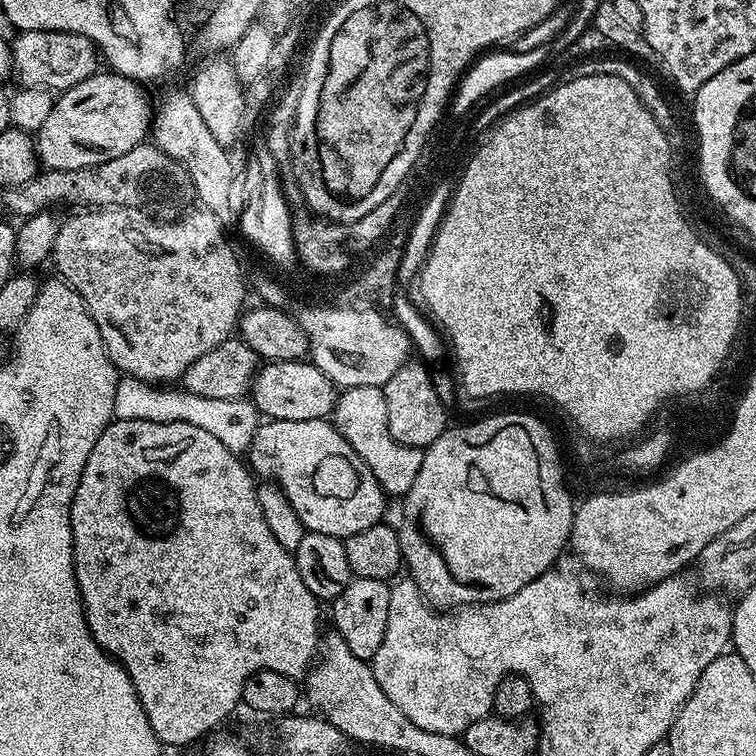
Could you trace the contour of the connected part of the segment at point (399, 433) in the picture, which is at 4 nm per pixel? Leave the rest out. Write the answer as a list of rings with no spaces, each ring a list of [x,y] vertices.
[[[409,362],[401,366],[398,374],[394,374],[394,378],[384,384],[383,390],[390,434],[399,444],[423,450],[429,448],[443,434],[444,429],[449,427],[450,420],[449,409],[434,390],[432,372],[424,369],[423,363],[420,364]]]

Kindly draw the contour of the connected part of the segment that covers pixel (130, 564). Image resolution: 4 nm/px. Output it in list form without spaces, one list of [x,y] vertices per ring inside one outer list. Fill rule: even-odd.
[[[113,419],[106,430],[102,430],[98,442],[94,442],[90,458],[86,458],[86,470],[82,470],[82,478],[70,506],[76,584],[80,588],[90,634],[102,651],[127,670],[130,682],[142,702],[142,710],[150,722],[150,730],[154,730],[161,745],[173,744],[180,748],[183,744],[202,739],[207,732],[215,733],[215,728],[236,707],[241,707],[246,682],[256,672],[277,672],[299,681],[307,677],[308,669],[317,659],[322,643],[321,601],[310,594],[310,590],[306,590],[306,582],[302,582],[302,574],[298,574],[295,555],[287,552],[274,538],[274,534],[270,534],[270,526],[266,526],[266,518],[262,518],[262,506],[258,506],[257,487],[249,465],[237,453],[226,450],[226,446],[222,446],[214,434],[202,430],[202,426],[190,426],[190,422]]]

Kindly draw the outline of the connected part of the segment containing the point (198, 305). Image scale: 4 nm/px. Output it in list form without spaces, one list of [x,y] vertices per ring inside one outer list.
[[[105,207],[103,210],[80,210],[77,216],[72,216],[61,223],[58,230],[58,238],[54,242],[51,263],[56,264],[59,279],[69,284],[82,298],[82,302],[88,307],[89,314],[94,318],[98,330],[102,334],[102,342],[106,346],[108,356],[114,362],[114,366],[125,376],[133,376],[139,380],[147,380],[149,384],[157,386],[167,385],[167,380],[179,381],[184,372],[202,354],[214,350],[224,340],[233,335],[238,321],[242,315],[244,304],[244,272],[240,269],[240,260],[232,249],[230,241],[224,237],[225,225],[212,212],[188,210],[179,218],[171,222],[161,222],[156,218],[141,218],[131,211],[123,208]]]

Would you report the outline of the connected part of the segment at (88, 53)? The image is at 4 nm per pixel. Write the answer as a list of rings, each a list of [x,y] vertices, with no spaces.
[[[26,31],[20,32],[11,45],[13,75],[26,90],[61,92],[85,81],[100,68],[99,49],[84,35],[64,31]]]

